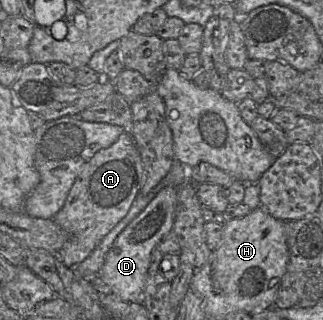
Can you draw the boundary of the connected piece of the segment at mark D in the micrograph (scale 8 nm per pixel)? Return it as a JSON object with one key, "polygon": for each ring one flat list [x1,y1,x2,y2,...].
{"polygon":[[178,188,161,189,146,208,138,214,118,235,106,254,104,264,99,271,101,280,111,292,120,299,132,303,141,302,144,293,150,258,161,239,173,230,177,207]]}

